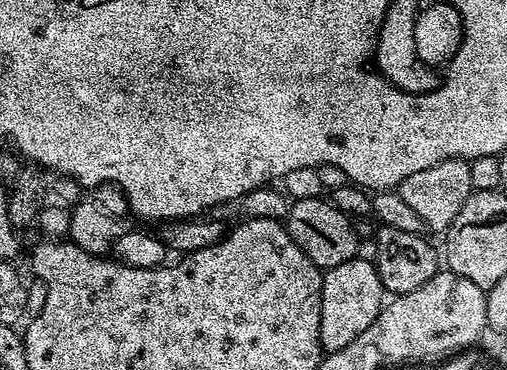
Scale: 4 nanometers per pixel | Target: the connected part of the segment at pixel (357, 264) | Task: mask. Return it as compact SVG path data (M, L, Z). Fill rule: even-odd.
M357 257L344 265L329 268L322 276L322 304L320 305L320 341L323 352L329 353L352 345L372 321L382 312L384 288L375 264Z

